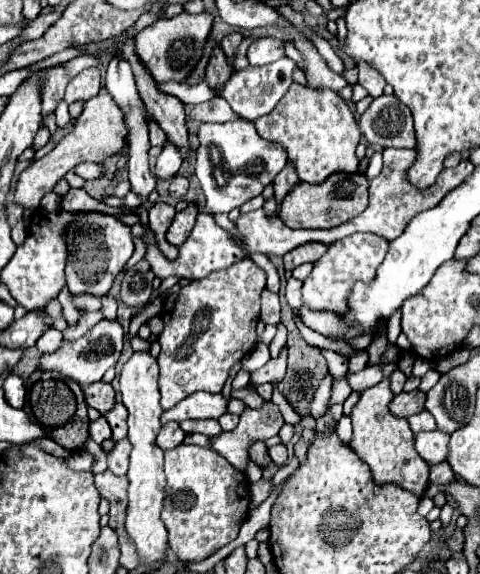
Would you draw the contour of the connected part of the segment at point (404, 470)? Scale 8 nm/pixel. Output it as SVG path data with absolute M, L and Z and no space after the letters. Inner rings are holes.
M383 378L379 384L375 384L373 388L367 388L359 402L353 406L351 410L351 420L353 420L353 438L351 438L351 448L355 450L355 454L369 464L371 474L375 484L395 484L411 494L415 494L417 498L425 496L425 490L429 486L427 474L429 474L429 466L427 462L423 462L423 458L419 458L415 446L413 446L413 430L409 428L409 422L405 418L395 418L387 404L393 400L393 392L389 388L389 380Z

